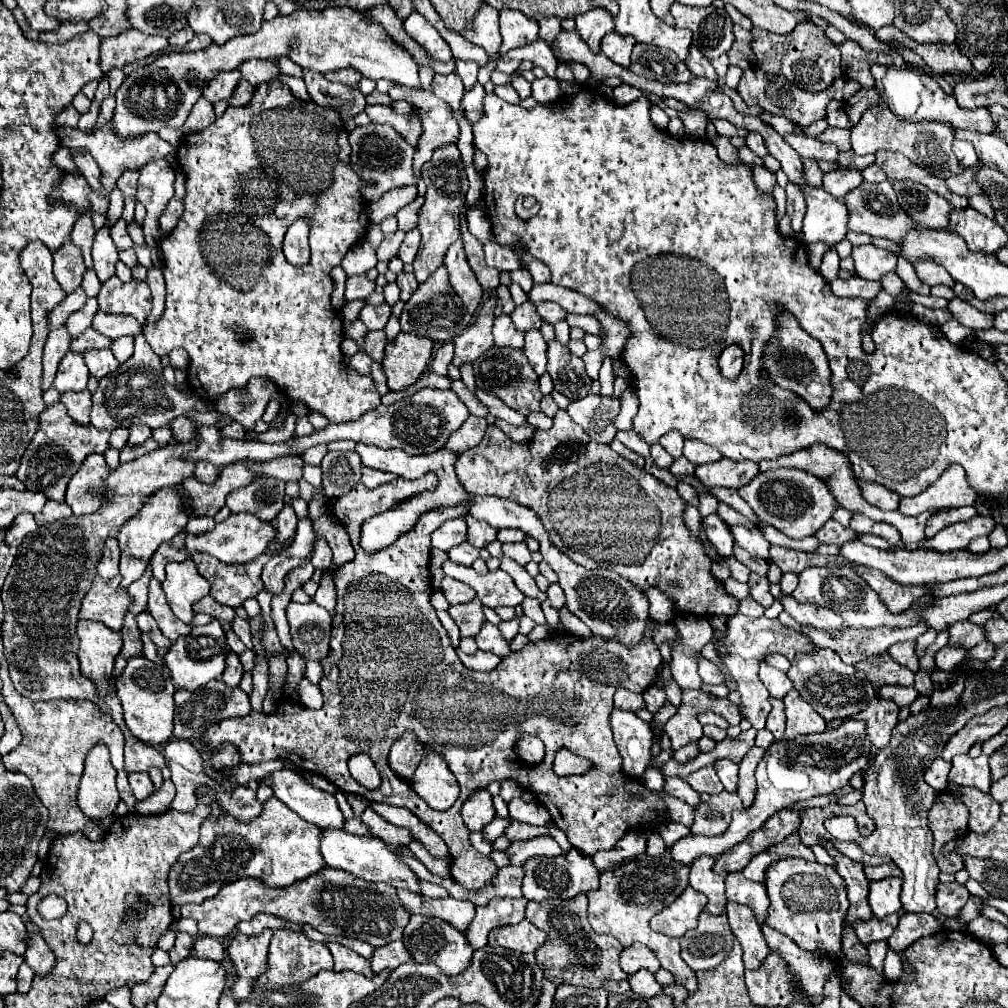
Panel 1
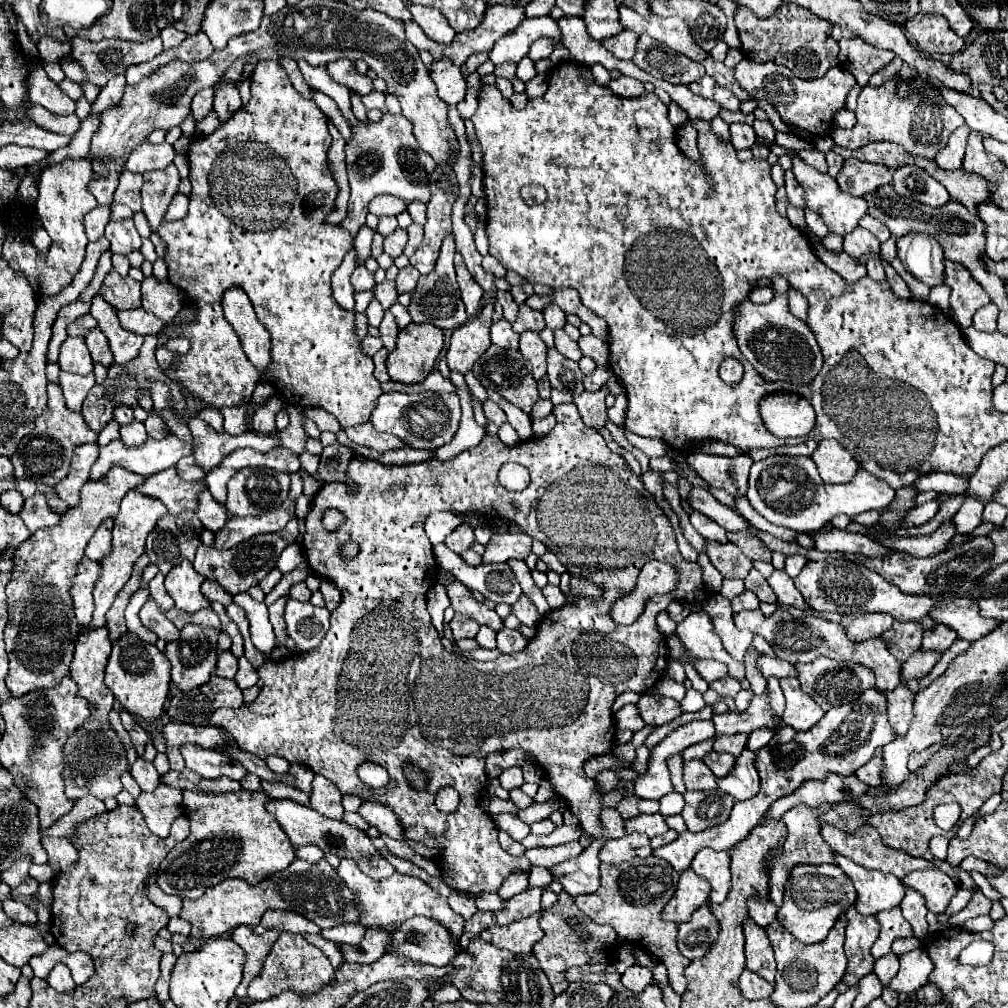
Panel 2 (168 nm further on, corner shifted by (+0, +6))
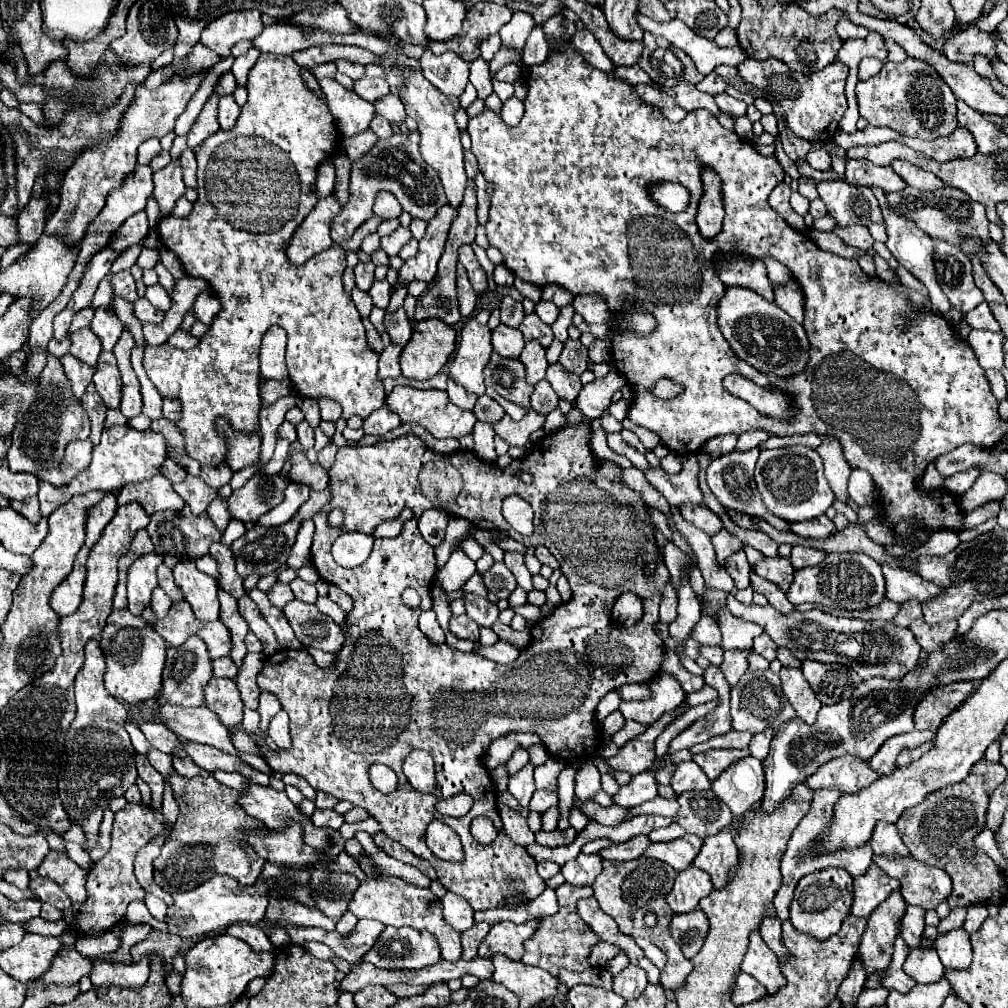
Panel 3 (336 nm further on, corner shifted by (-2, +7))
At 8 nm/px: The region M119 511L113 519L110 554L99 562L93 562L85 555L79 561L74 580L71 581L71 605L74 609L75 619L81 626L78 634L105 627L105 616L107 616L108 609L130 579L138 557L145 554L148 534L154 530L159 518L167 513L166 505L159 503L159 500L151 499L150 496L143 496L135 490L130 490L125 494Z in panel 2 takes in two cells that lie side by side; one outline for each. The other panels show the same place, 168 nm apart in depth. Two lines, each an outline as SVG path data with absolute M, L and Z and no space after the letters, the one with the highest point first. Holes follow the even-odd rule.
M130 490L125 494L122 498L121 508L118 512L118 515L113 519L113 528L111 529L112 535L112 544L110 554L104 557L103 560L99 561L99 568L101 569L101 573L99 574L98 581L94 584L93 589L93 603L94 603L94 611L91 617L91 621L87 626L82 626L79 628L78 634L84 634L89 630L95 628L102 628L106 625L106 617L108 613L108 609L112 606L112 603L115 602L117 594L124 588L126 582L130 579L130 575L132 569L134 567L135 562L137 562L138 557L145 554L145 542L148 537L148 534L152 532L155 528L155 524L157 524L159 518L167 513L166 505L159 503L159 500L151 499L150 496L143 496L136 492L135 490Z
M86 555L79 561L74 580L71 581L71 605L78 625L87 626L94 611L93 589L101 569L99 562L89 560Z

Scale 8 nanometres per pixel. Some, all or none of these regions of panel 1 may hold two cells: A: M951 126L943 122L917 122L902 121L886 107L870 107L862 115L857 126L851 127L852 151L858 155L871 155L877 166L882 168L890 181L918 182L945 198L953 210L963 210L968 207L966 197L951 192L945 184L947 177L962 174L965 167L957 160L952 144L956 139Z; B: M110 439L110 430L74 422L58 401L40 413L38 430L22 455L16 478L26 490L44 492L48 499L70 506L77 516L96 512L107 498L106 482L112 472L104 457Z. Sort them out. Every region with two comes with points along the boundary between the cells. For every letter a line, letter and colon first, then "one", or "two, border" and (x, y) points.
A: two, border (873, 156), (879, 149), (898, 151), (913, 163), (944, 179)
B: two, border (103, 453), (91, 453), (69, 478), (64, 492), (65, 502)

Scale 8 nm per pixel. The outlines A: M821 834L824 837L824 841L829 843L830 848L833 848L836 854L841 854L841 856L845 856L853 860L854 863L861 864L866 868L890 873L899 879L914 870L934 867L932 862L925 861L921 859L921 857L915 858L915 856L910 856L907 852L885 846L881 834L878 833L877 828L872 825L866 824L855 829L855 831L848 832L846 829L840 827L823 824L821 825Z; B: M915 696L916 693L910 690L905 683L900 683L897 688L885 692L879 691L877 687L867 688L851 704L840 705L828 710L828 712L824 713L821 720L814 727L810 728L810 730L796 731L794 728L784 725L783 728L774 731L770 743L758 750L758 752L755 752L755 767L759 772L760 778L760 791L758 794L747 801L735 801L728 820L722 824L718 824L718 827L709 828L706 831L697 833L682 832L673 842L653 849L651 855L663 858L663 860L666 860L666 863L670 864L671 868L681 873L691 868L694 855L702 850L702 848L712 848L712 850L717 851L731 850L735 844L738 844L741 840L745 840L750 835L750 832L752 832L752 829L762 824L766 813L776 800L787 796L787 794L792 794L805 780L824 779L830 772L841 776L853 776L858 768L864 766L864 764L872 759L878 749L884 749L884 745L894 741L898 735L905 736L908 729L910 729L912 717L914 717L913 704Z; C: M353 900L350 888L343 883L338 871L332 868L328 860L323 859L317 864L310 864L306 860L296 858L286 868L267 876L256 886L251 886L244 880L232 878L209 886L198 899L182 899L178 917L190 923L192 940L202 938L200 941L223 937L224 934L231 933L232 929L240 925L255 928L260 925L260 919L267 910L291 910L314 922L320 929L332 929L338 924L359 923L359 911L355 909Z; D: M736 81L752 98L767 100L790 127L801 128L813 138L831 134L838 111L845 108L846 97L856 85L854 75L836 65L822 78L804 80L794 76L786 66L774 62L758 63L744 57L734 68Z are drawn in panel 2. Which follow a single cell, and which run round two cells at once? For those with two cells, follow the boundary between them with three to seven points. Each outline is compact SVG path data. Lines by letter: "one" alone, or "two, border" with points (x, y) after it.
A: one
B: two, border (884, 692), (886, 698), (886, 717), (898, 734)
C: one
D: one

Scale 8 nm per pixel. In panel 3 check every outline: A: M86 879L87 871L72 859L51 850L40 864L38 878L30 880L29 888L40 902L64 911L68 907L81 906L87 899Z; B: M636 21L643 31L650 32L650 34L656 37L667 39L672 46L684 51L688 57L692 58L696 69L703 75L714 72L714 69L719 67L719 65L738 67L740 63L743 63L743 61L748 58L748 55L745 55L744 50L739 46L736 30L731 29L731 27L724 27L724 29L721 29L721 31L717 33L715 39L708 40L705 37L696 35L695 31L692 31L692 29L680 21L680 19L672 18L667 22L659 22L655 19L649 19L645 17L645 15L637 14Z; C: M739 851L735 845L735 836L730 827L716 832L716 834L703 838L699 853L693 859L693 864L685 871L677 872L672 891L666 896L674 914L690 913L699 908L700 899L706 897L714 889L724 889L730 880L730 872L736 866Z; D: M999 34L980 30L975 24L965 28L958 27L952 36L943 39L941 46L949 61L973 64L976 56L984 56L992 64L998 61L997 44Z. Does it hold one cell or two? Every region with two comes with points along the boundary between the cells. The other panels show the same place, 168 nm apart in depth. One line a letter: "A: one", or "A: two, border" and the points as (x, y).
A: two, border (39, 876), (55, 880), (73, 905)
B: two, border (713, 39), (721, 47), (738, 46)
C: two, border (692, 864), (701, 868), (709, 875), (714, 888)
D: one

